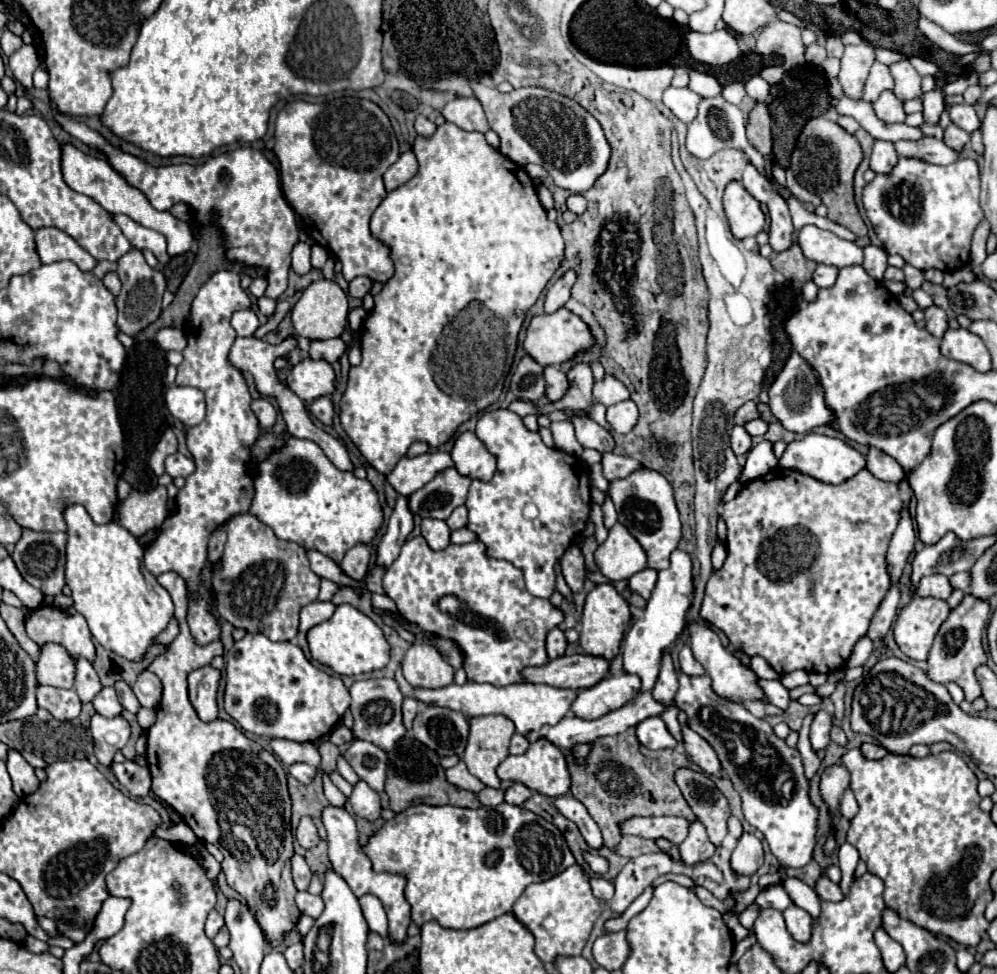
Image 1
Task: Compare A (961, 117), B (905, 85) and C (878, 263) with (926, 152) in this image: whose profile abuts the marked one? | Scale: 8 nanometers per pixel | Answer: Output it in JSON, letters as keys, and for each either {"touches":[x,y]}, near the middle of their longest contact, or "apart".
{"A":"apart","B":"apart","C":"apart"}

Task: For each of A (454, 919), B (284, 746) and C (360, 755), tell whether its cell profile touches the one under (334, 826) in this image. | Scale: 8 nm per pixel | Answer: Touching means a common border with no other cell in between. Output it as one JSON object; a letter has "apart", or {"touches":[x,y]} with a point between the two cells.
{"A":{"touches":[392,873]},"B":"apart","C":"apart"}

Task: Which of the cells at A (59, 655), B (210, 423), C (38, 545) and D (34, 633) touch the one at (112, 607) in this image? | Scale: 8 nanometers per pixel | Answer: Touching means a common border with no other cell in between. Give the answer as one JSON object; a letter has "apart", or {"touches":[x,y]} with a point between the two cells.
{"A":"apart","B":{"touches":[144,566]},"C":{"touches":[65,558]},"D":{"touches":[87,625]}}

